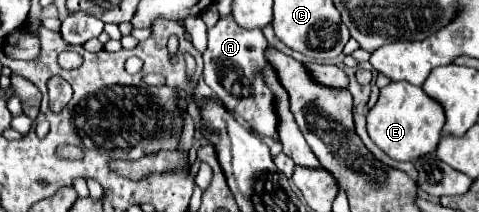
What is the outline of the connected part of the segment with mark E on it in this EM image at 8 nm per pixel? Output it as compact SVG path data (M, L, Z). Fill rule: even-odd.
M390 83L380 91L378 103L368 113L370 139L396 161L416 161L422 155L434 153L440 141L440 129L444 125L442 105L430 99L422 87L410 83Z

